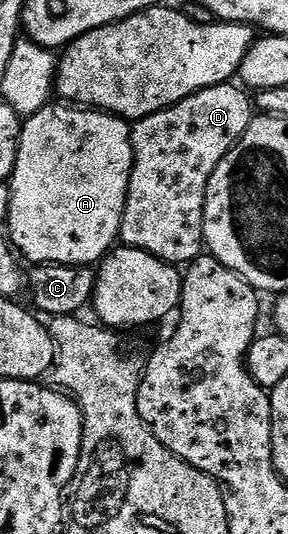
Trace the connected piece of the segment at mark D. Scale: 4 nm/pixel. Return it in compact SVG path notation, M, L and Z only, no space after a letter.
M235 82L209 86L165 110L149 114L143 120L134 121L131 129L131 145L135 157L127 187L123 221L119 227L119 240L126 247L145 250L166 264L176 266L186 266L201 255L205 248L203 211L213 170L217 170L221 158L229 154L229 150L243 137L245 130L249 130L253 119L253 100L246 94L248 95Z

